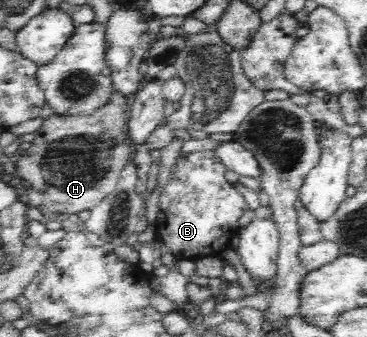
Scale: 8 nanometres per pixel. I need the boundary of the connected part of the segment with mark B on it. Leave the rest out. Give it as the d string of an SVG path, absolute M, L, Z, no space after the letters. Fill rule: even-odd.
M179 152L169 171L169 178L159 193L159 211L156 214L157 239L178 260L197 260L221 257L231 238L240 228L239 218L249 209L245 197L225 178L228 169L215 152Z

